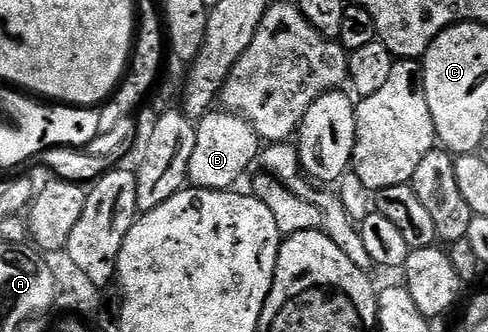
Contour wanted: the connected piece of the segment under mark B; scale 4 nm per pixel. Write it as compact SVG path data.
M212 111L198 118L195 126L197 143L189 158L188 182L196 189L230 190L234 181L243 177L243 172L259 160L261 142L254 127L245 118L226 111Z

